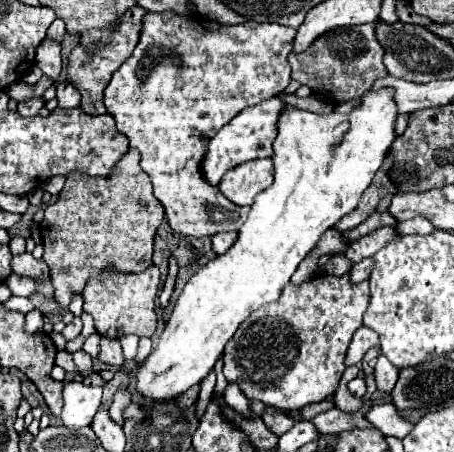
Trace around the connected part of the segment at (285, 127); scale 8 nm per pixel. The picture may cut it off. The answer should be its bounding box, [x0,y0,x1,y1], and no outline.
[138,89,396,401]

